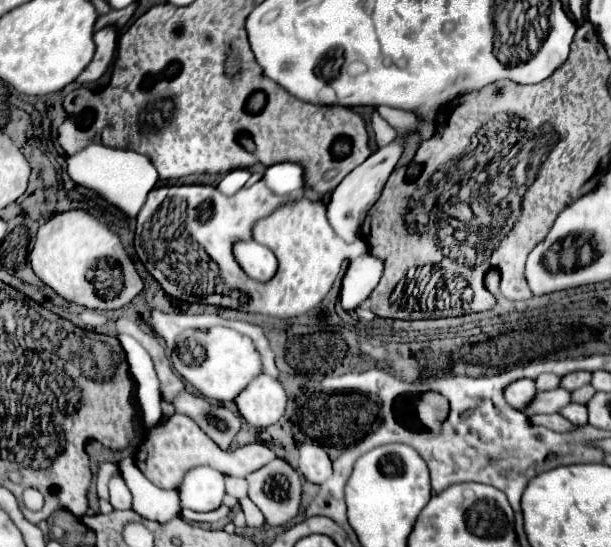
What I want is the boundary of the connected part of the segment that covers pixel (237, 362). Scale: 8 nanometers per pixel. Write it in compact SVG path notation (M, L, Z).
M215 326L209 332L197 330L183 334L179 338L179 346L171 356L175 370L191 382L205 398L213 400L235 400L247 384L257 378L263 372L261 356L253 346L253 340L249 336L243 336L231 328Z

